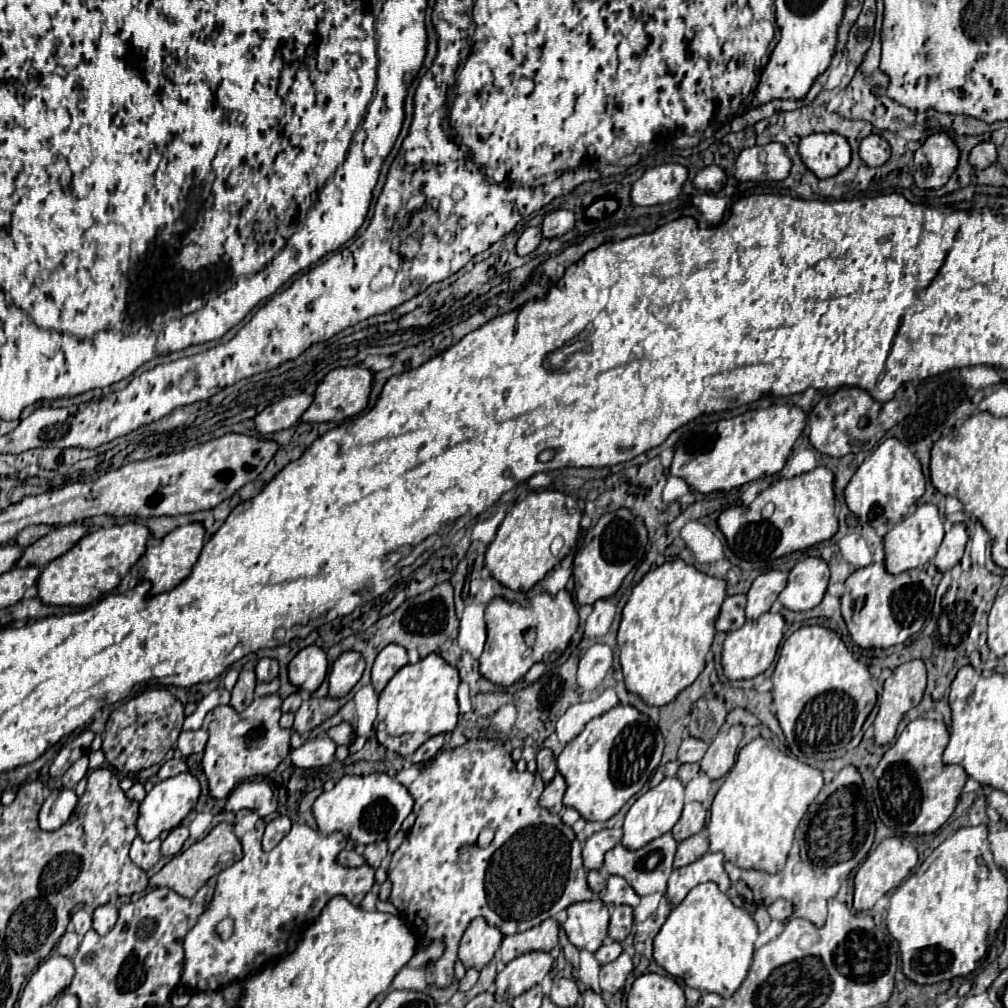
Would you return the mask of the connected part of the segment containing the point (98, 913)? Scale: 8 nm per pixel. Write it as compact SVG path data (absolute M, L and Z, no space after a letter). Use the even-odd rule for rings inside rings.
M106 903L106 905L102 905L94 911L92 927L94 927L96 933L106 935L116 925L116 921L118 921L118 907L112 905L112 903Z

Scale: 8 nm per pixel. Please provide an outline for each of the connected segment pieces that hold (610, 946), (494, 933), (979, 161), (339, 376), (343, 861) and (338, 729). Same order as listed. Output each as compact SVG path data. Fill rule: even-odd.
M606 941L594 955L600 961L600 965L606 965L606 963L614 961L620 953L622 953L622 945L618 941Z
M476 917L468 925L460 943L462 965L466 969L468 967L474 967L478 971L484 969L498 951L500 941L502 941L502 933L496 927L490 927L482 917Z
M982 141L978 143L972 151L970 151L970 165L976 169L986 169L996 161L996 147L990 141Z
M360 365L338 367L338 369L330 371L324 377L324 381L318 385L314 403L302 415L302 421L308 421L308 423L324 423L324 421L342 423L344 419L358 415L368 405L368 397L370 397L370 391L372 391L372 381L374 381L374 371L370 371L366 367L360 367Z
M344 849L338 855L338 863L344 867L360 867L360 865L364 865L364 857L358 855L354 849Z
M340 723L336 727L332 727L328 731L328 737L336 743L336 745L352 745L354 739L356 739L356 733L354 733L354 727L350 723Z

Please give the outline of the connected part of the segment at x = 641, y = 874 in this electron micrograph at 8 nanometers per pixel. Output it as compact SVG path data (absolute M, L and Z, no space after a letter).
M670 833L650 841L648 845L644 845L642 849L638 851L630 851L630 849L624 849L622 845L618 845L616 849L610 849L606 853L606 861L604 861L604 869L610 873L610 875L618 875L618 877L624 877L628 881L628 885L640 895L650 895L650 893L664 893L666 891L666 883L668 883L668 877L672 873L672 861L674 861L674 853L676 853L676 841Z

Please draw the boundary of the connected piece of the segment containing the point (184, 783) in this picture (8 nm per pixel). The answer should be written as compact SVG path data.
M180 773L176 777L170 777L166 781L160 781L158 785L154 785L154 789L140 803L140 817L138 817L140 837L144 841L152 841L152 839L160 837L160 833L178 827L182 823L182 819L194 809L198 797L200 797L200 783L190 773Z

